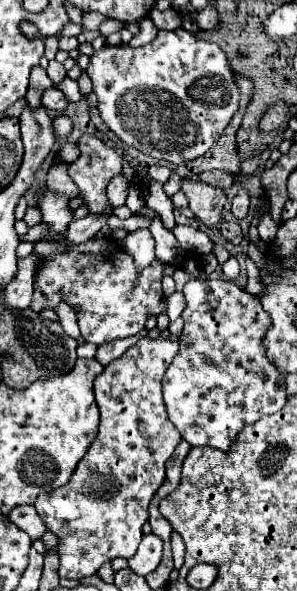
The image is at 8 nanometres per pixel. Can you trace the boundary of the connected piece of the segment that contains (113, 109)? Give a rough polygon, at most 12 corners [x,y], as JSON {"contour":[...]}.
{"contour":[[183,28],[101,48],[105,126],[155,160],[203,156],[239,106],[225,52]]}

